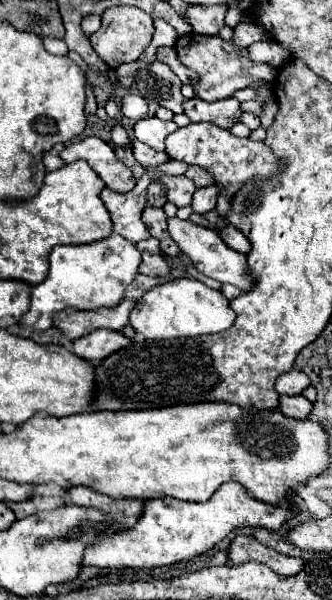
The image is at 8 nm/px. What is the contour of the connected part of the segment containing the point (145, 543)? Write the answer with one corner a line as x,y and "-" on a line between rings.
226,482
214,496
202,504
160,498
146,500
138,524
126,532
104,536
94,546
86,548
84,564
98,568
156,568
182,560
192,560
216,544
220,544
230,532
238,528
266,528
276,532
286,520
296,516
290,506
274,506
250,498
236,482

